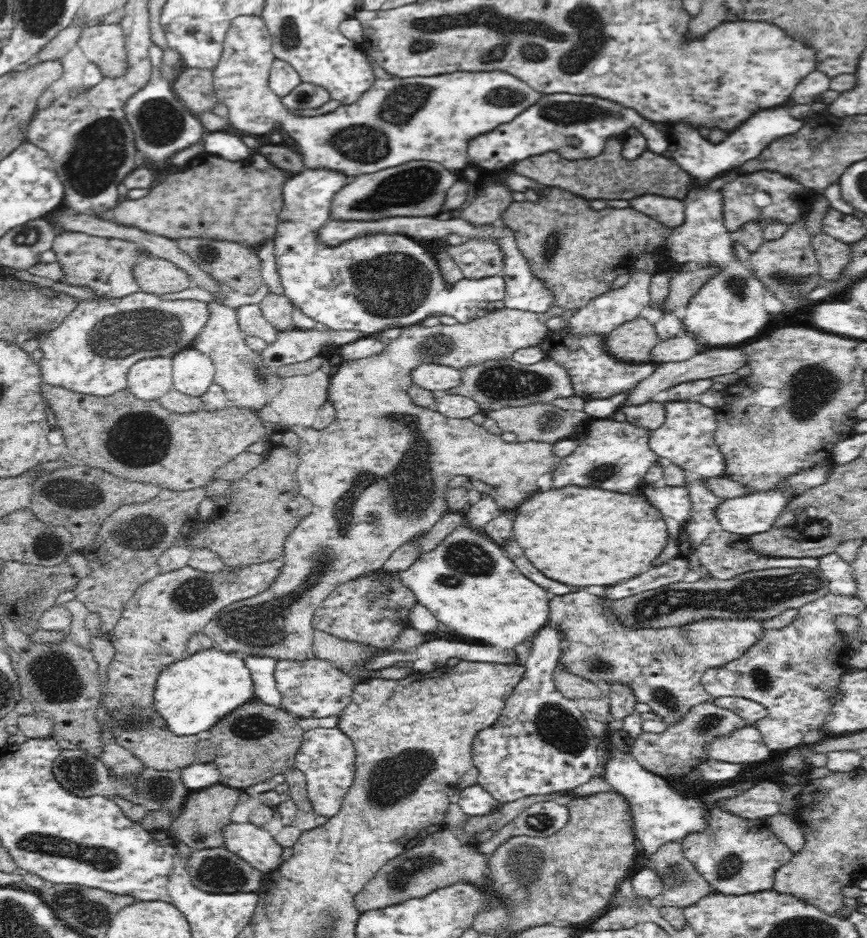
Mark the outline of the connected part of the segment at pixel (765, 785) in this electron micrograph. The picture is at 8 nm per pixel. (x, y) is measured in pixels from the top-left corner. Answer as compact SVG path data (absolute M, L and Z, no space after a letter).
M771 781L754 784L750 789L734 797L716 800L713 806L741 815L746 820L767 820L780 812L784 789Z

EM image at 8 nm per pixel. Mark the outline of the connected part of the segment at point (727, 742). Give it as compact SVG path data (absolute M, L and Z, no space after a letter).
M752 726L736 730L732 736L718 737L705 753L708 758L730 764L758 764L770 758L771 751L763 741L762 734Z

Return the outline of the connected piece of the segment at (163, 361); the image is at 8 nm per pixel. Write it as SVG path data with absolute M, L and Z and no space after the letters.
M171 357L146 358L135 362L127 374L127 390L143 401L158 400L173 386Z

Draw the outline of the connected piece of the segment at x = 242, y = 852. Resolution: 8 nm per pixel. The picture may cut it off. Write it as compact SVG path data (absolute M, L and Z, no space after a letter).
M230 822L224 829L224 846L255 869L268 874L281 864L282 847L264 829L260 830L249 822Z

